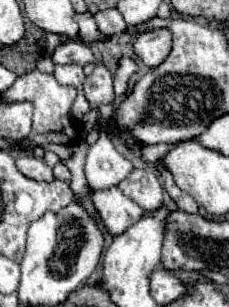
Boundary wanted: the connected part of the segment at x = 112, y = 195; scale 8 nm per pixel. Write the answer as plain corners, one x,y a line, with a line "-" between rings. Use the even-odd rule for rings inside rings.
118,186
94,192
92,200
100,218
104,220
106,230
112,236
122,234
128,226
132,226
144,214
144,210
134,200
130,200

